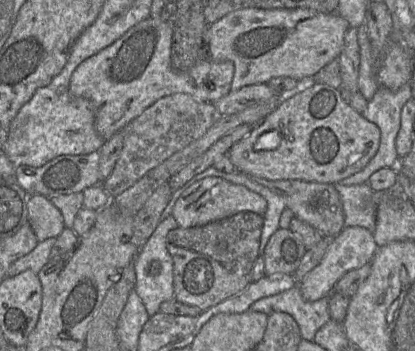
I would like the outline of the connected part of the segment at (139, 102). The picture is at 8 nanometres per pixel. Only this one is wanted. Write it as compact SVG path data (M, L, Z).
M149 16L74 70L69 92L92 104L94 126L104 141L164 96L186 93L200 101L215 102L230 92L235 70L232 62L216 62L208 58L187 70L176 70L171 65L172 41L171 22Z

